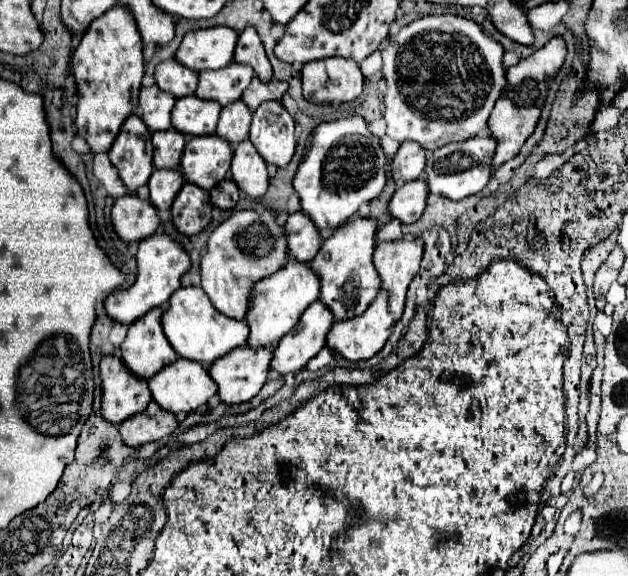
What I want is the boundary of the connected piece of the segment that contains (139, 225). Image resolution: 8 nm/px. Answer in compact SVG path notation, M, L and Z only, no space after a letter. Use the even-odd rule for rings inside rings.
M123 195L117 199L111 209L111 223L121 241L141 241L155 233L159 227L159 217L155 207L149 201L139 199L137 195Z

